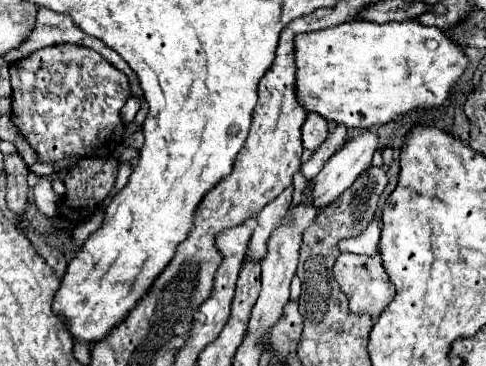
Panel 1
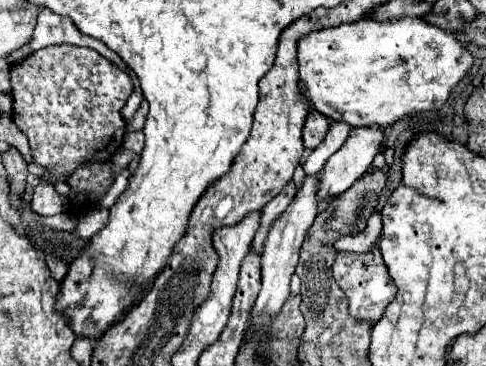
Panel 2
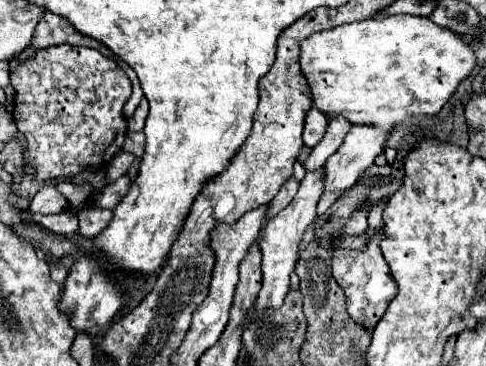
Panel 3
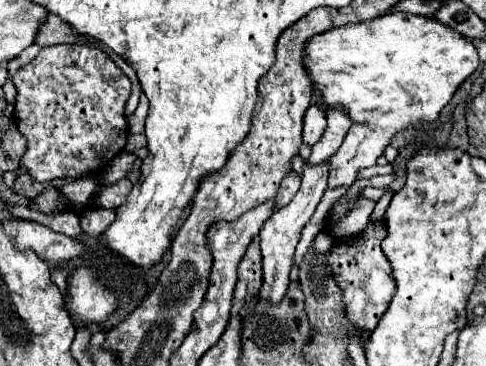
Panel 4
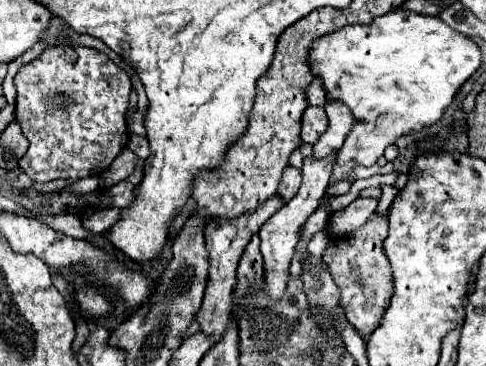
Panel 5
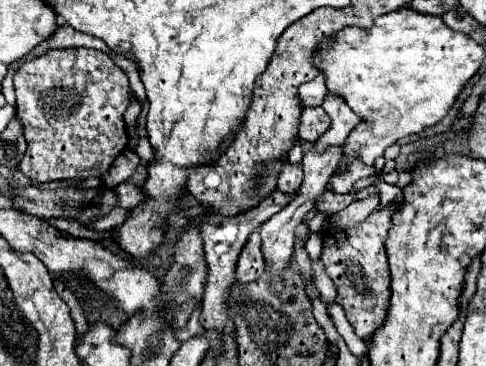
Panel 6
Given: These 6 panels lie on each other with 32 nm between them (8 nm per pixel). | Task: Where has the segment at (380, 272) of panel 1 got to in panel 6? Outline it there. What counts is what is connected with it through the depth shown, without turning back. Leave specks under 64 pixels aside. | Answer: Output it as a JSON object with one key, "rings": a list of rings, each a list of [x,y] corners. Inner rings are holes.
{"rings":[[[394,204],[384,210],[374,210],[362,224],[354,230],[324,230],[324,252],[320,256],[326,272],[338,288],[338,304],[344,308],[348,322],[354,326],[356,334],[368,342],[372,334],[382,326],[386,310],[390,304],[390,268],[386,258],[384,240],[392,226]]]}

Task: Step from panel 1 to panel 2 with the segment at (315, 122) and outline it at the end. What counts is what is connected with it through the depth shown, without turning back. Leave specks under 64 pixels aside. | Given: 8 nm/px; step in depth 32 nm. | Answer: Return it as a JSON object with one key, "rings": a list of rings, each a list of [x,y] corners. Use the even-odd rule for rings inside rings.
{"rings":[[[310,110],[308,118],[306,118],[306,124],[302,128],[304,146],[314,150],[324,140],[326,132],[328,132],[328,118],[320,116],[320,112],[316,112],[316,110]]]}

